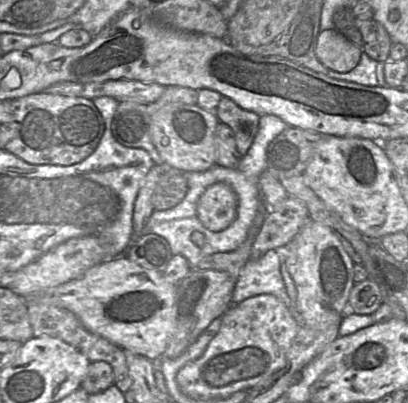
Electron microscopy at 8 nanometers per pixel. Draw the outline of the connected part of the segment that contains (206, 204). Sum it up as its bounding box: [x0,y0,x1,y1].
[197,183,237,232]

